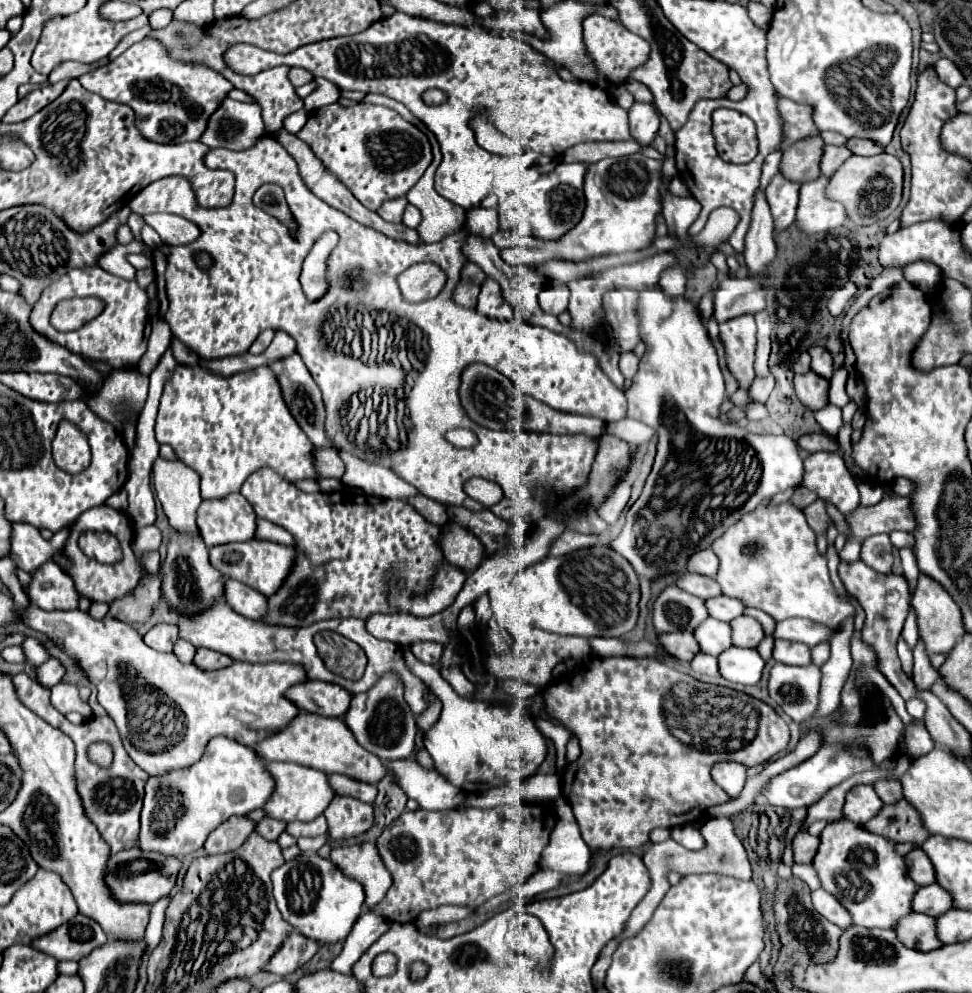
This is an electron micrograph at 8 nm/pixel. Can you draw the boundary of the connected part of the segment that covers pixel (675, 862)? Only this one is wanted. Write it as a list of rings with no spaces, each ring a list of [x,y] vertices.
[[[718,817],[722,821],[716,821],[716,819],[708,819],[702,827],[700,827],[700,833],[702,837],[706,839],[706,847],[702,851],[690,851],[686,847],[682,847],[680,843],[668,839],[664,843],[652,843],[644,849],[644,863],[646,867],[650,869],[650,877],[652,877],[652,889],[650,893],[638,903],[638,907],[634,909],[634,913],[630,915],[630,921],[626,923],[626,933],[622,933],[622,937],[614,937],[614,941],[610,945],[606,945],[606,949],[602,949],[600,957],[606,957],[606,955],[612,955],[616,951],[616,947],[620,945],[620,941],[624,941],[626,937],[634,937],[638,931],[642,931],[642,927],[650,921],[652,913],[656,911],[656,907],[660,905],[660,901],[664,899],[664,895],[668,893],[670,889],[670,883],[666,883],[666,873],[678,873],[682,877],[690,875],[690,873],[718,873],[718,875],[730,875],[730,877],[736,877],[736,879],[750,879],[752,877],[752,871],[750,871],[750,863],[748,863],[748,857],[746,857],[746,851],[740,843],[740,839],[736,837],[734,833],[734,825],[730,819],[726,817]]]

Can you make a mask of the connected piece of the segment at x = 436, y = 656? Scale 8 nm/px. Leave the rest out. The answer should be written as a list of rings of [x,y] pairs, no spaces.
[[[414,643],[414,645],[410,645],[410,651],[414,653],[414,657],[422,663],[428,663],[428,665],[436,665],[440,661],[442,649],[444,649],[444,645],[440,645],[440,643]]]

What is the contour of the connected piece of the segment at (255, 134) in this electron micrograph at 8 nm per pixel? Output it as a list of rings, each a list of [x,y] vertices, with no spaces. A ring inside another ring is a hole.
[[[224,99],[222,105],[210,115],[206,133],[202,133],[200,143],[208,147],[240,151],[252,147],[262,135],[266,135],[266,131],[258,104]]]

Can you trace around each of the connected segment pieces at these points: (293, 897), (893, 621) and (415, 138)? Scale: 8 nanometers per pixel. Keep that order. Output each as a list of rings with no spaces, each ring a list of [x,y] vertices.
[[[300,853],[296,859],[286,861],[272,873],[272,883],[274,899],[284,921],[294,925],[302,935],[322,943],[346,939],[362,911],[362,885],[350,877],[344,877],[344,873],[330,859],[324,859],[318,853]]]
[[[842,561],[838,565],[838,575],[840,575],[846,591],[850,595],[854,595],[866,611],[866,623],[860,631],[860,637],[866,641],[866,645],[870,645],[874,649],[874,653],[878,653],[878,665],[876,665],[878,671],[894,685],[894,689],[904,699],[914,697],[914,693],[916,693],[914,683],[908,681],[906,675],[902,673],[900,661],[898,661],[898,655],[896,655],[896,643],[898,643],[898,637],[902,633],[906,613],[910,611],[910,585],[908,585],[906,577],[896,575],[896,573],[886,573],[886,575],[878,573],[862,561],[854,561],[854,563]]]
[[[332,103],[310,113],[308,123],[296,135],[312,147],[316,157],[322,159],[324,167],[332,171],[350,189],[350,193],[370,211],[376,211],[388,199],[404,197],[432,163],[432,149],[428,137],[412,123],[404,121],[396,111],[378,105],[358,103],[354,107],[342,107],[338,103]]]

